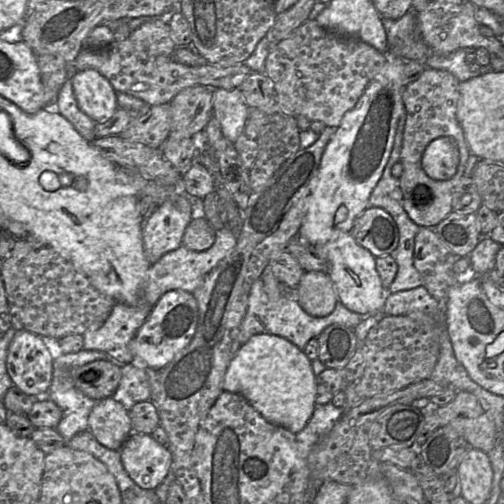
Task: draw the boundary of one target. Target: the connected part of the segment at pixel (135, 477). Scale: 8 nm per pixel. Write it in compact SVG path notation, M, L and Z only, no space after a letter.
M132 433L121 448L120 455L128 476L136 485L145 490L155 491L171 470L170 450L156 442L151 435Z

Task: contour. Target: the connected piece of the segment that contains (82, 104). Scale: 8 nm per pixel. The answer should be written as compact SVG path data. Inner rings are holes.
M96 70L78 72L72 78L77 104L97 124L108 121L117 111L117 92Z

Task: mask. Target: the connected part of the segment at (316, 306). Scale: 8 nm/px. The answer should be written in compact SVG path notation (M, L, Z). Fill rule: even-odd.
M305 271L294 298L302 309L313 317L325 317L331 314L338 302L338 296L328 273Z

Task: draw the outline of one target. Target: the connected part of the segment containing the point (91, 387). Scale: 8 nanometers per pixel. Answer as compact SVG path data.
M108 360L94 361L71 370L74 386L95 401L113 397L121 374L121 367Z

